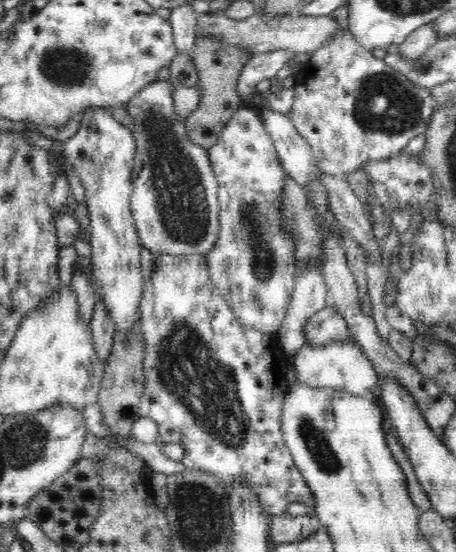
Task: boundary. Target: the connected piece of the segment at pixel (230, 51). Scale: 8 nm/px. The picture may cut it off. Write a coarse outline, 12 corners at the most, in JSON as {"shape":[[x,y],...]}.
{"shape":[[203,35],[191,57],[202,93],[186,117],[189,141],[206,150],[240,110],[236,88],[250,58]]}

